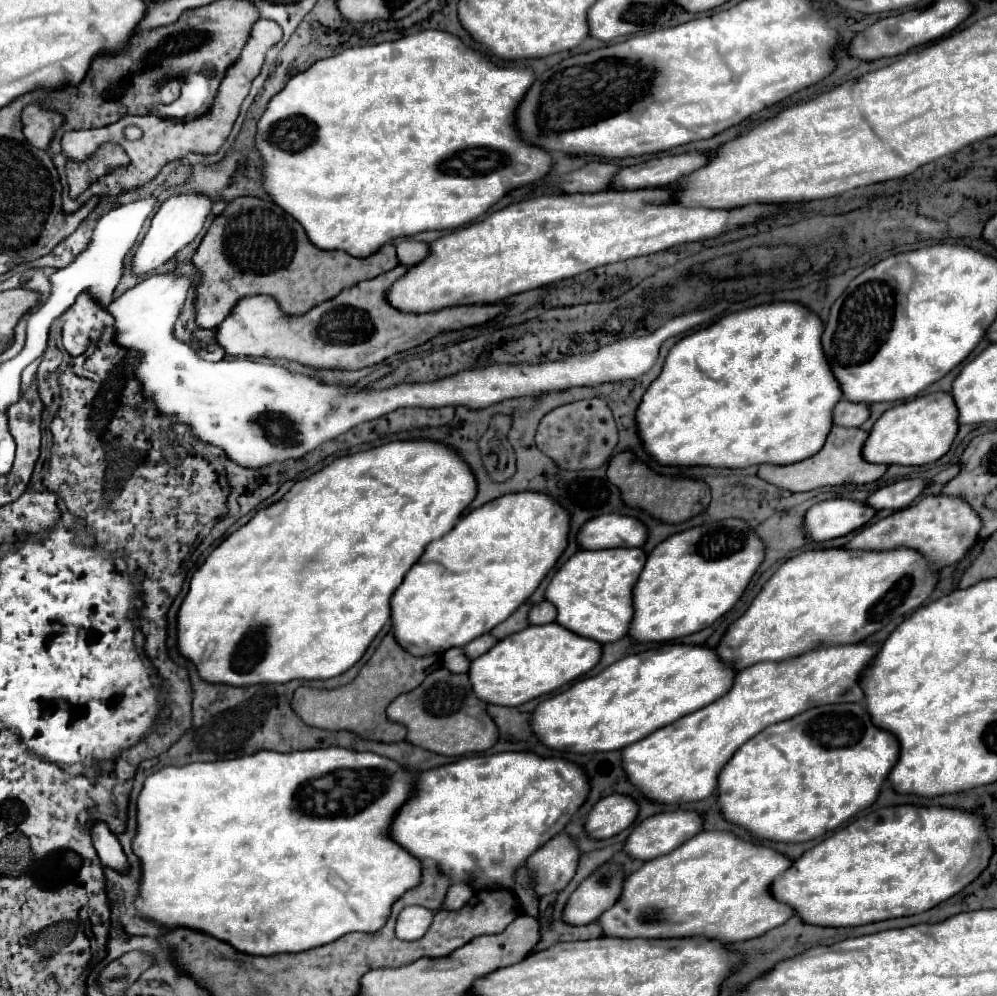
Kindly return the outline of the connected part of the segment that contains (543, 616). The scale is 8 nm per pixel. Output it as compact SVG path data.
M542 600L540 604L532 606L528 620L530 620L530 624L550 624L550 622L554 622L556 620L554 604L550 604L548 600Z

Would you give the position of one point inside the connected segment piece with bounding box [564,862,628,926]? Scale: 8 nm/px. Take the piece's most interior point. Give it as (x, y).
(597, 893)

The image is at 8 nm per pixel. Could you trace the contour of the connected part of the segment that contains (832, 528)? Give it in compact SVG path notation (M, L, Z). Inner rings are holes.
M830 498L814 504L806 512L806 532L812 540L822 542L858 530L876 516L868 504L848 498Z

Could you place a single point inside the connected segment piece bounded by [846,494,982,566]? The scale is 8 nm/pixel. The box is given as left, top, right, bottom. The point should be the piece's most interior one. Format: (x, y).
(944, 527)

